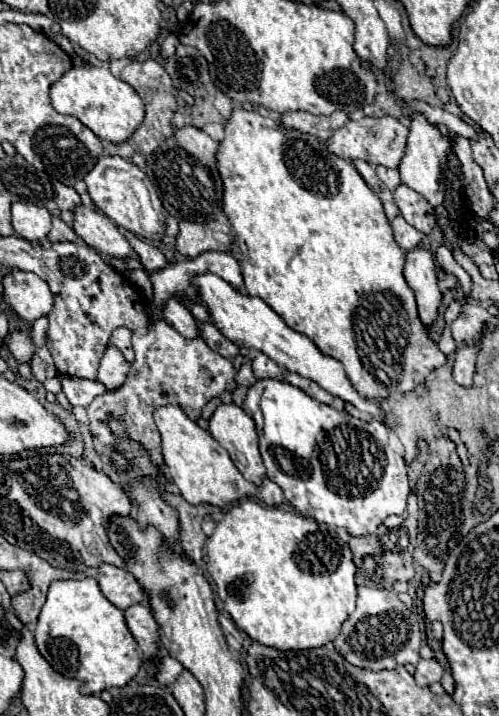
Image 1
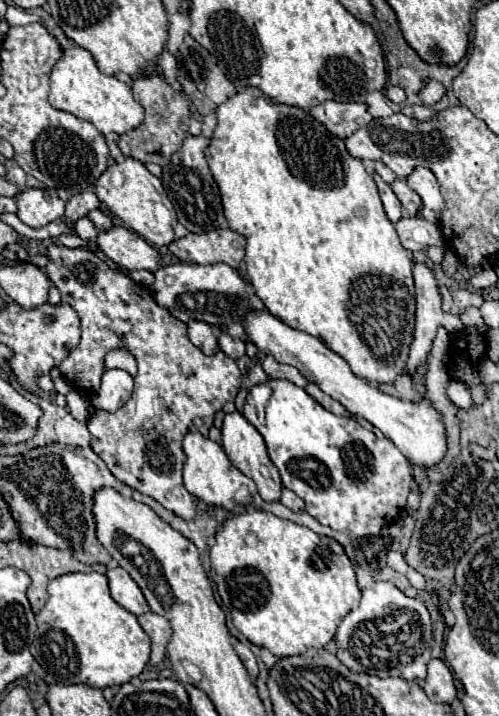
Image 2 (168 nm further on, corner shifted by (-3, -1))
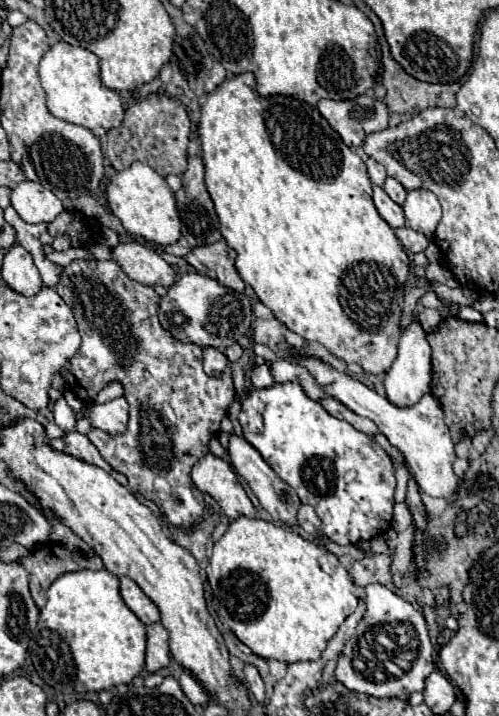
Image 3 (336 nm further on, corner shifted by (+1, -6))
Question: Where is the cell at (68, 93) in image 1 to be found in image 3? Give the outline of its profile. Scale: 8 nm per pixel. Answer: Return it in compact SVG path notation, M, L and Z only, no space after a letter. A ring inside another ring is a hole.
M58 41L42 57L38 71L40 71L42 87L44 87L46 97L48 97L48 109L54 117L64 119L64 121L74 123L74 125L82 125L86 129L104 127L108 131L108 129L122 125L124 103L122 103L118 91L102 85L98 57L94 53L90 53L88 49Z

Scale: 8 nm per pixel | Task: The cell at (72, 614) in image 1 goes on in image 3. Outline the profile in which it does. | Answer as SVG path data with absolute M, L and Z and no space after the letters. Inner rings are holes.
M74 571L60 575L46 591L46 607L40 609L36 645L44 655L32 655L34 669L52 689L62 693L104 691L130 683L144 669L144 623L122 603L118 577L102 571Z

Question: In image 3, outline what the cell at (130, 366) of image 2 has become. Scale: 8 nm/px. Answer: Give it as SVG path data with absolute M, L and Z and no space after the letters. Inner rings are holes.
M112 381L112 383L108 383L108 385L98 393L96 403L106 403L106 401L118 397L118 395L124 395L124 387L122 387L120 381Z

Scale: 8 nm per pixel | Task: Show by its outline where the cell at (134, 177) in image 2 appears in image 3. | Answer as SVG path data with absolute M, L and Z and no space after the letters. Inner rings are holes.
M134 161L128 169L118 171L106 185L108 209L120 219L124 229L132 235L140 235L160 247L172 245L180 237L180 219L174 203L174 193L164 179L148 165Z

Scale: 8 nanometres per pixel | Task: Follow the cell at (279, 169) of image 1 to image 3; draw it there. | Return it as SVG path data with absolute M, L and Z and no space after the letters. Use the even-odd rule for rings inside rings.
M252 73L230 75L214 93L206 95L202 103L202 117L200 117L200 141L202 141L202 161L206 167L206 187L214 201L218 219L220 219L220 233L228 241L228 245L238 253L236 269L244 281L250 283L258 299L274 311L276 319L284 323L292 333L300 335L306 343L318 341L324 345L334 357L356 363L364 369L364 373L386 373L394 361L398 339L400 339L400 317L404 305L404 283L410 269L410 259L404 253L398 237L394 235L392 227L378 215L372 203L372 183L366 173L364 161L340 139L340 135L328 125L328 121L318 113L316 107L302 103L294 97L260 97L256 93L256 81Z

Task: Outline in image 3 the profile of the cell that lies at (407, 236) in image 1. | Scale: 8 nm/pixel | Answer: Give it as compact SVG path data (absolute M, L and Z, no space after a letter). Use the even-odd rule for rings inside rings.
M398 227L394 233L400 239L400 243L406 247L406 251L410 251L410 253L420 253L432 243L430 237L418 233L418 231L410 229L410 227Z

